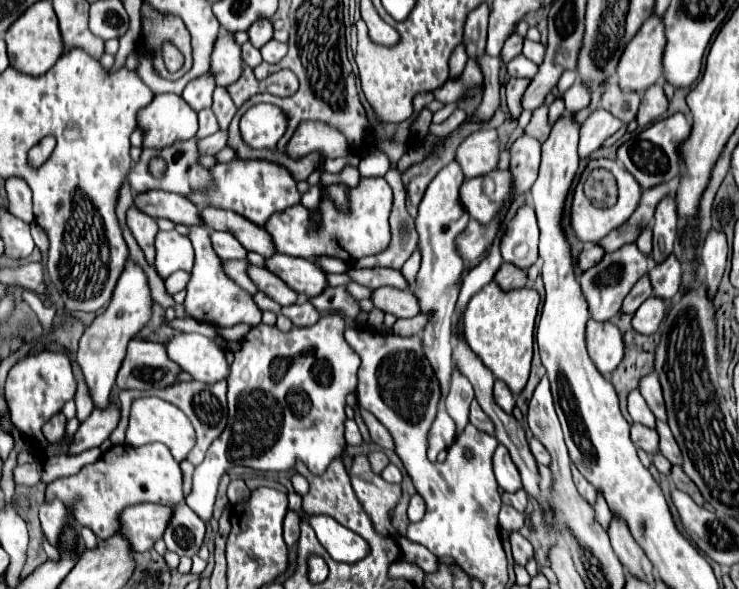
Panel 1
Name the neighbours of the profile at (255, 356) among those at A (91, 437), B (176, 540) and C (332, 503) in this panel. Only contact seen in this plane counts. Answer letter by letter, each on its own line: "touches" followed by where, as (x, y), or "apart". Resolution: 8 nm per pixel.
A: apart
B: touches (194, 511)
C: touches (310, 470)

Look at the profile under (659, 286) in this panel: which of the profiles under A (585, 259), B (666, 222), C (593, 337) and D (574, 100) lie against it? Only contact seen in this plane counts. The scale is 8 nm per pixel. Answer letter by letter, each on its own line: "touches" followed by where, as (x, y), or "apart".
A: apart
B: touches (664, 259)
C: apart
D: apart

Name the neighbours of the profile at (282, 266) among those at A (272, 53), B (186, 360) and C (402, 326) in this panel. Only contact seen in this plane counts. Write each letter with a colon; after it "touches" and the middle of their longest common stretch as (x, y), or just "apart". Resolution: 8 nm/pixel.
A: apart
B: apart
C: apart

